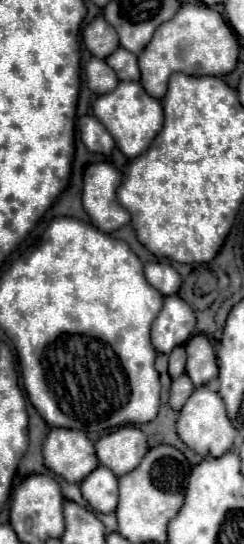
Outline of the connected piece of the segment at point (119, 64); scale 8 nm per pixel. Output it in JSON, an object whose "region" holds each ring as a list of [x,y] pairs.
{"region":[[[118,47],[108,59],[106,63],[116,71],[116,75],[122,81],[138,81],[140,79],[140,71],[138,71],[138,63],[136,63],[136,55]]]}

